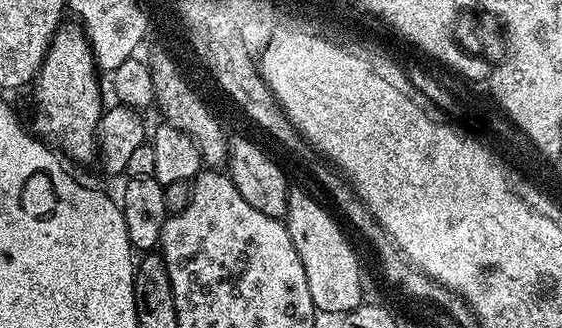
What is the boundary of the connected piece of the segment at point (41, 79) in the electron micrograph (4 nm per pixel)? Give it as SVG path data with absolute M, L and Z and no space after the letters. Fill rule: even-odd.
M76 22L68 23L58 27L54 33L32 84L31 92L37 102L32 130L66 160L85 163L94 158L97 150L97 122L103 114L101 87L97 84L99 68L85 32ZM72 123L78 123L78 127L69 127Z

